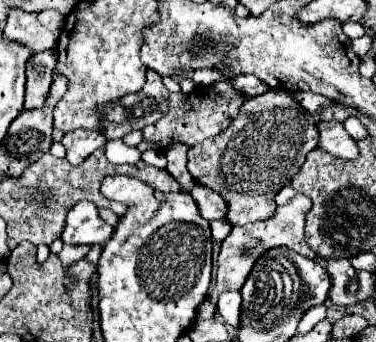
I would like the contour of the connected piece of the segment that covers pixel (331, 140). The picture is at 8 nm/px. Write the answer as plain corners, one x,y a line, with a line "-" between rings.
320,121
318,123
320,131
320,149
332,153
334,157
340,157
344,161
352,161
360,157
360,149
356,141
348,135
342,123
338,121

